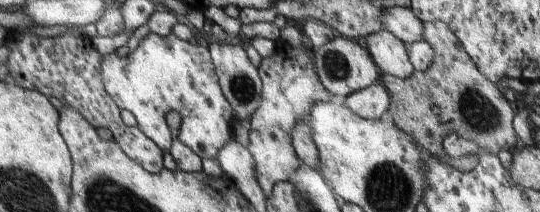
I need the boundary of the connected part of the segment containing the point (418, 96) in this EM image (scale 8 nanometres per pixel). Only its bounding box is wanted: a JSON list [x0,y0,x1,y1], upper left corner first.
[380,21,523,164]

